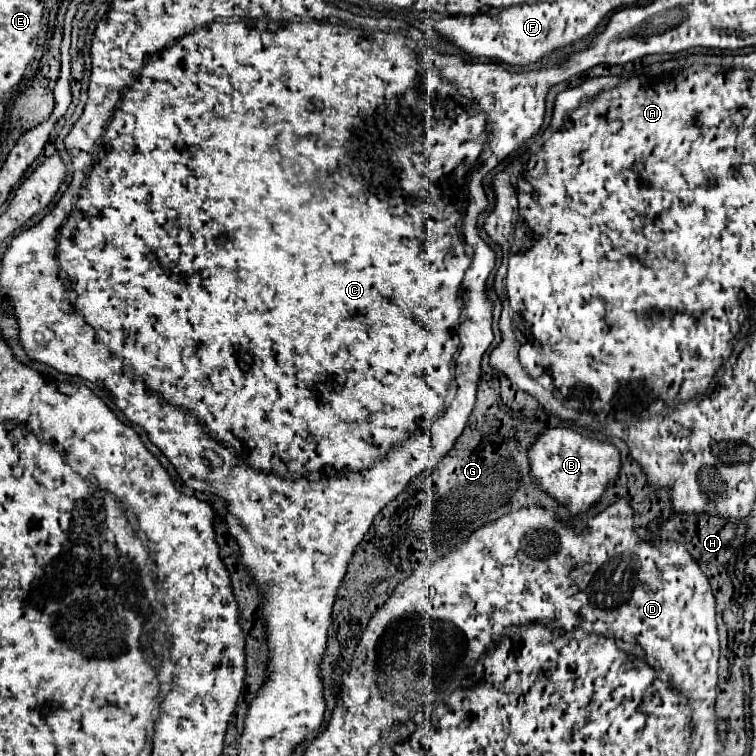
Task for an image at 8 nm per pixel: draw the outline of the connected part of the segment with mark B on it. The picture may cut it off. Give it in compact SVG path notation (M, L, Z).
M548 428L528 450L530 456L530 466L532 466L532 476L538 480L538 484L556 500L560 500L562 504L568 504L572 514L584 512L588 510L606 490L606 486L610 482L616 480L618 470L620 470L620 454L616 450L616 446L608 444L608 442L596 442L590 440L570 428Z

